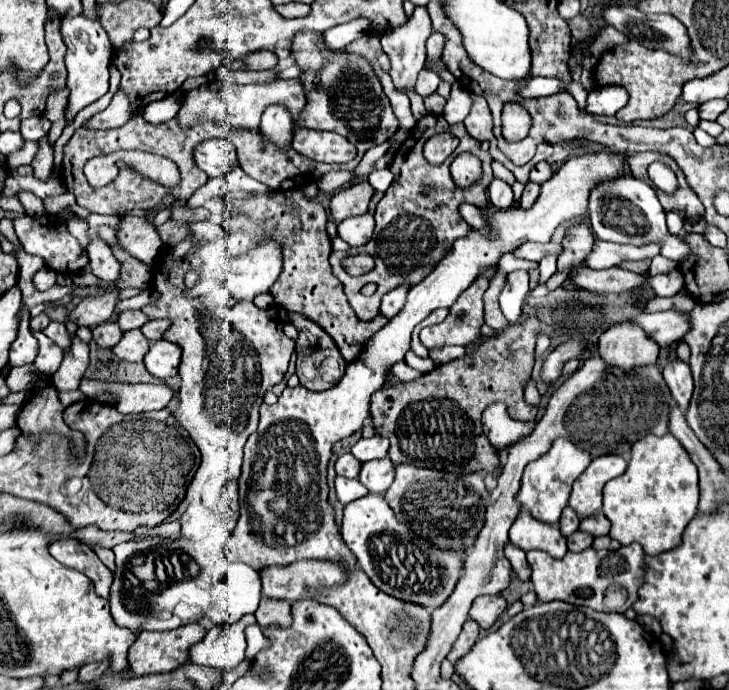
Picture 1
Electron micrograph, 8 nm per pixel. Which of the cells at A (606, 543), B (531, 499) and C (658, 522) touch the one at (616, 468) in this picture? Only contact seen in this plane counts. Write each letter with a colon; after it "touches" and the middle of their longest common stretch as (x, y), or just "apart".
A: apart
B: touches (576, 479)
C: touches (609, 480)

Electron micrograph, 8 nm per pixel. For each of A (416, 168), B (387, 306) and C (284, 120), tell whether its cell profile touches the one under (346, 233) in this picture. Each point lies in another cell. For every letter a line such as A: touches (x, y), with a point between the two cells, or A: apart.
A: touches (371, 236)
B: apart
C: apart

